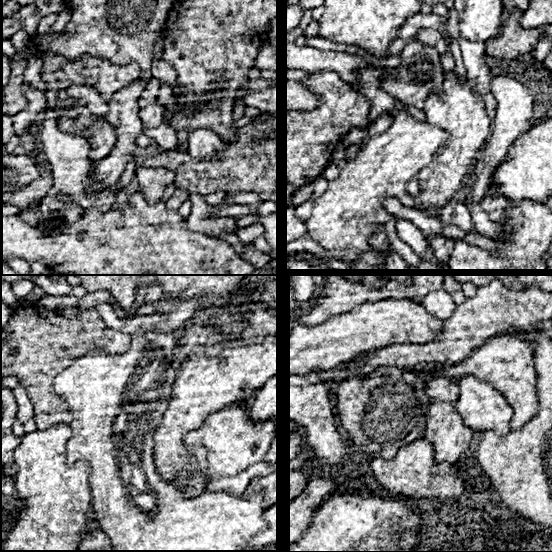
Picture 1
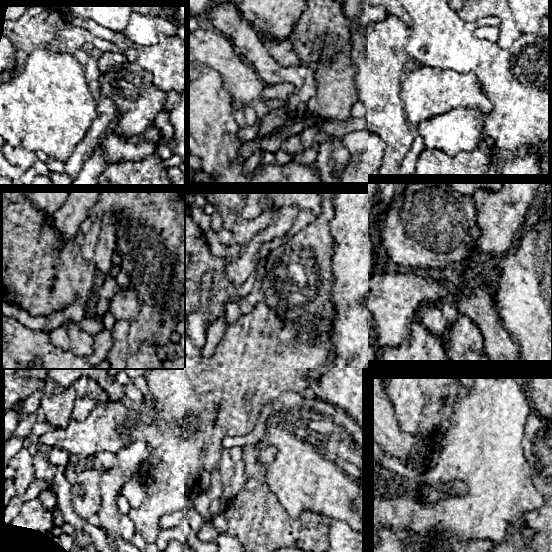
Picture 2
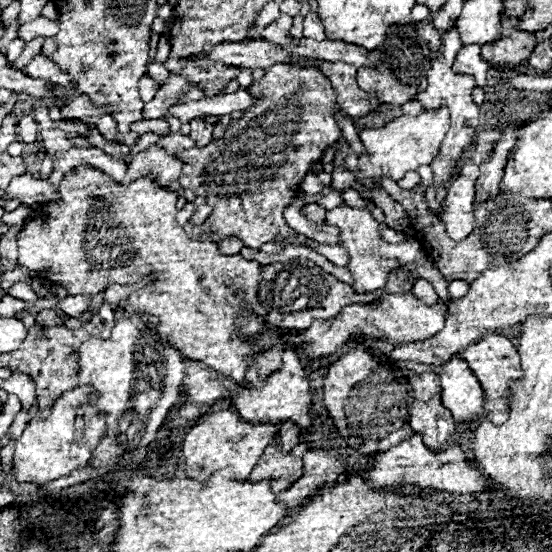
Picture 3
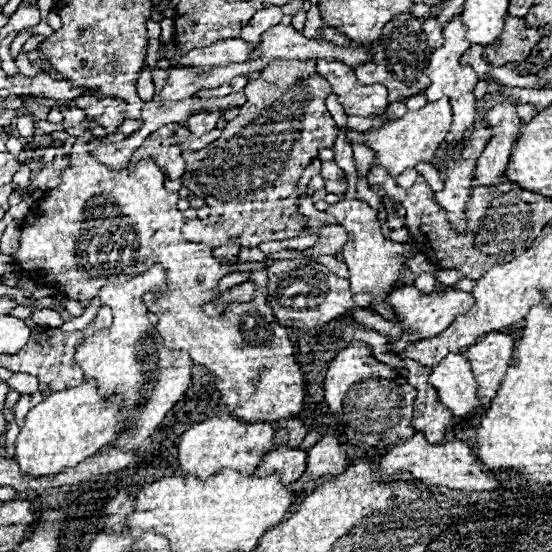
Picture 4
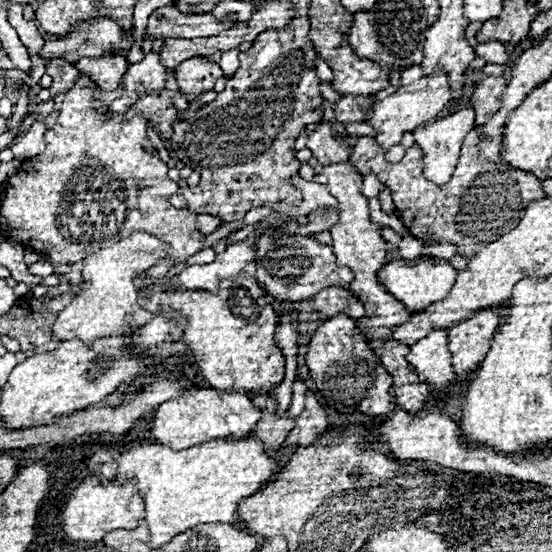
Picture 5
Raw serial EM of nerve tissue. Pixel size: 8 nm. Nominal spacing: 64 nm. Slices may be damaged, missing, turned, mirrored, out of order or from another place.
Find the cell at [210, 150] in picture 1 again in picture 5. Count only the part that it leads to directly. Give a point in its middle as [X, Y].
[198, 75]

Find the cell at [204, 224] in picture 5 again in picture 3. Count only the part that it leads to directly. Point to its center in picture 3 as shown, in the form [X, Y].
[231, 246]

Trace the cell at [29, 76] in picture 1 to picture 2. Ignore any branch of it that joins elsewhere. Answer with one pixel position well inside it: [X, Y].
[24, 428]

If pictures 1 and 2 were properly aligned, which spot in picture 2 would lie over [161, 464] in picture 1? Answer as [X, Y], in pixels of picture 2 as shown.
[418, 463]

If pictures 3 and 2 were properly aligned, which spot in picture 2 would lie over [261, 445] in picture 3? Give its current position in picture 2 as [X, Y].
[427, 340]

